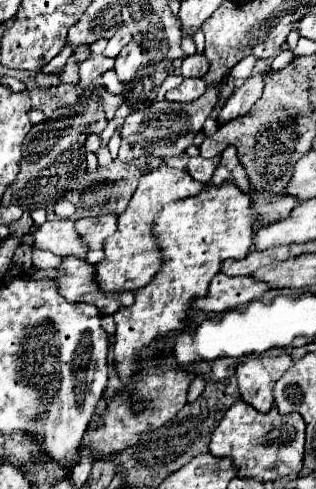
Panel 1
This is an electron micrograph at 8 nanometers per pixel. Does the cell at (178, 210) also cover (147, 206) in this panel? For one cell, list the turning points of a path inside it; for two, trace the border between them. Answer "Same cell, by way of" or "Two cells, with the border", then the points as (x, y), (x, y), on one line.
Two cells, with the border (158, 248), (157, 240), (151, 234), (151, 227), (161, 209), (167, 203), (198, 195), (198, 192), (201, 192), (203, 187), (206, 187), (206, 184)

